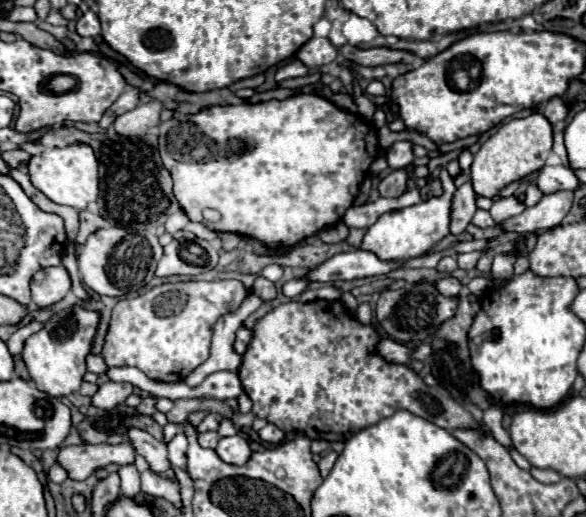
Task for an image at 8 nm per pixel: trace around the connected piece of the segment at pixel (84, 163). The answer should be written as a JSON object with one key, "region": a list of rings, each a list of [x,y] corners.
{"region":[[[75,142],[63,148],[43,150],[33,156],[29,162],[29,176],[35,188],[39,188],[49,200],[57,204],[67,204],[75,210],[85,210],[91,202],[99,197],[99,162],[91,150],[91,146]]]}

